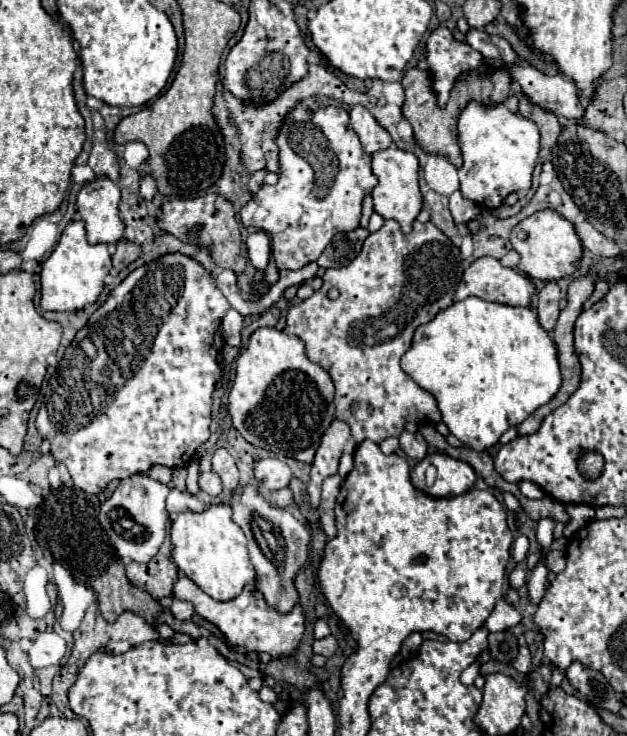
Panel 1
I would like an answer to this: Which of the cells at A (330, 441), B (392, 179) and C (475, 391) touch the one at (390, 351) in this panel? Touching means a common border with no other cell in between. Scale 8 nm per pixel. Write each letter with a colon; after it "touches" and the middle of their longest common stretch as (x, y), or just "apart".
A: touches (349, 428)
B: touches (400, 226)
C: touches (409, 374)

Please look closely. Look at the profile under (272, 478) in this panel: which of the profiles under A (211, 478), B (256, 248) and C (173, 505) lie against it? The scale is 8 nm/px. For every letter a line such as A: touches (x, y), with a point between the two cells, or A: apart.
A: apart
B: apart
C: apart

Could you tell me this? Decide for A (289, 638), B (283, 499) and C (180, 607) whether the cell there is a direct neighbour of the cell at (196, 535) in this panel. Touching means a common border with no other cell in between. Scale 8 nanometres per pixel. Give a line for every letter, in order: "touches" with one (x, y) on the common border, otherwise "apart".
A: touches (209, 594)
B: apart
C: apart

